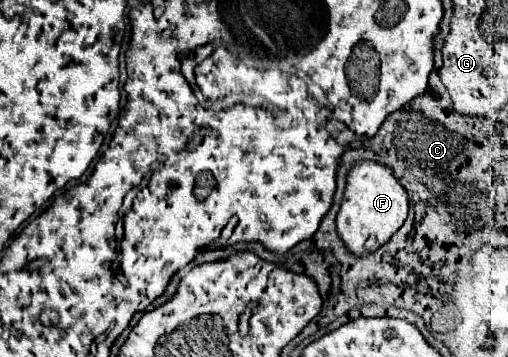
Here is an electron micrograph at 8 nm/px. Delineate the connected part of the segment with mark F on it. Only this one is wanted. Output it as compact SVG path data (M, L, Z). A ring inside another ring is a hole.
M363 161L355 169L351 169L347 177L347 189L337 215L337 233L353 257L371 255L381 245L391 241L395 231L399 231L399 227L407 219L407 209L407 193L399 185L399 181L395 181L391 169Z

